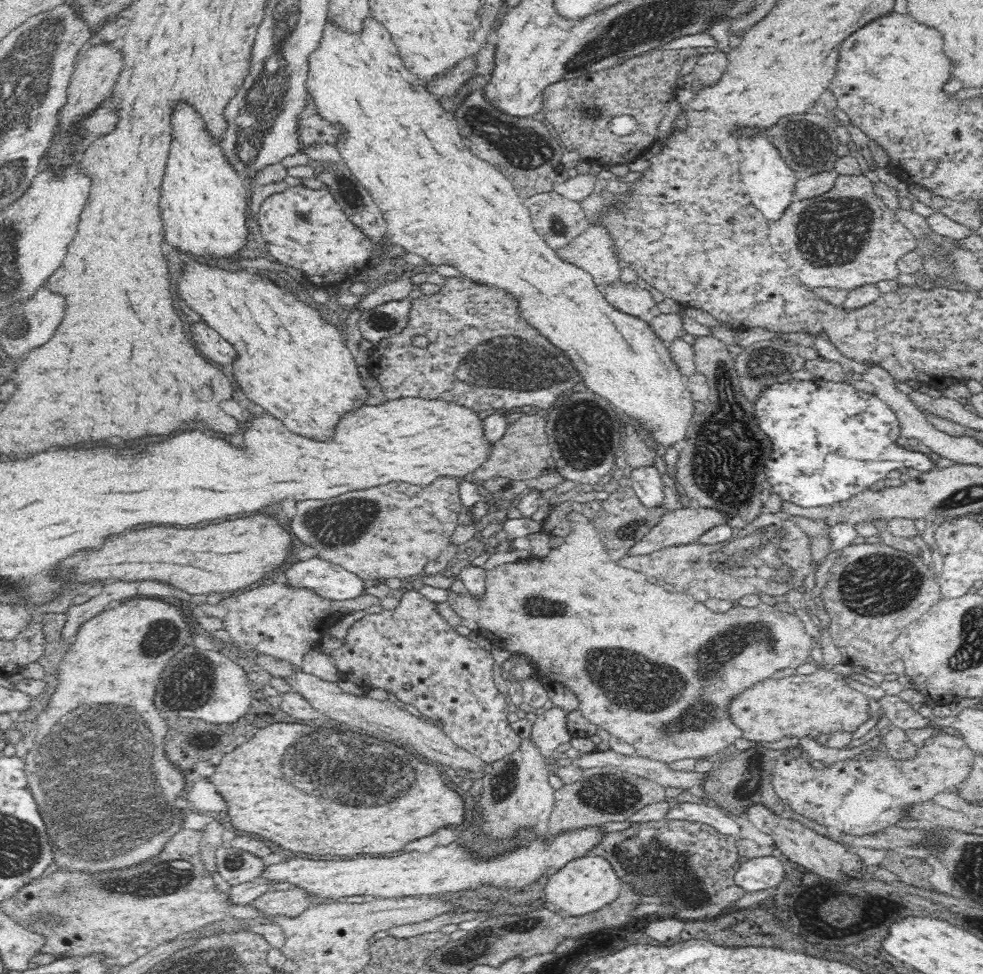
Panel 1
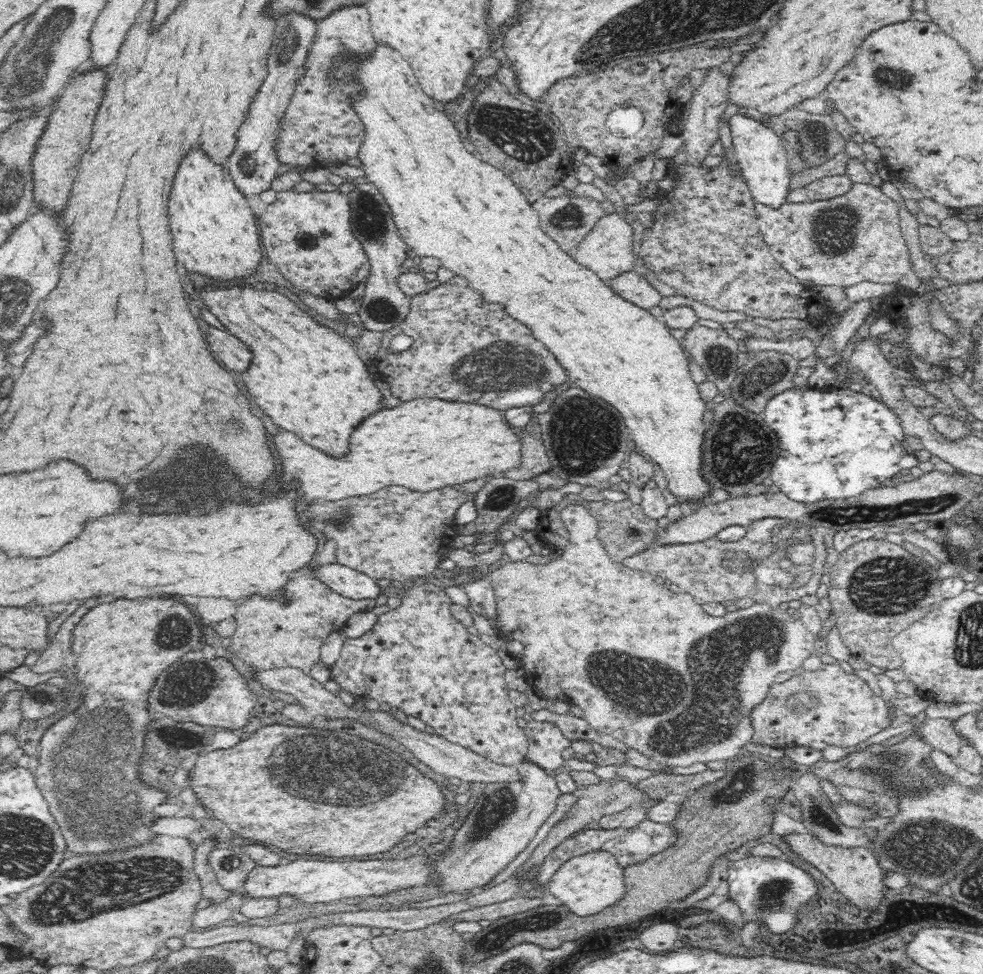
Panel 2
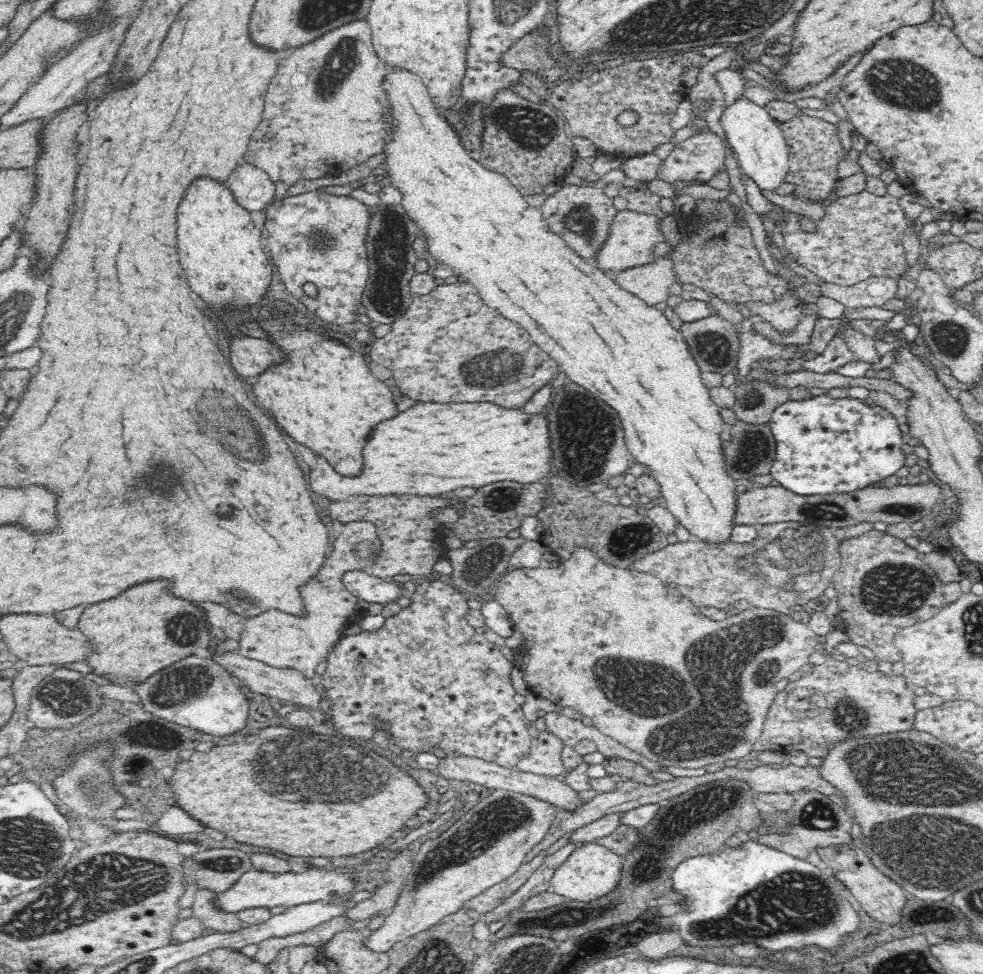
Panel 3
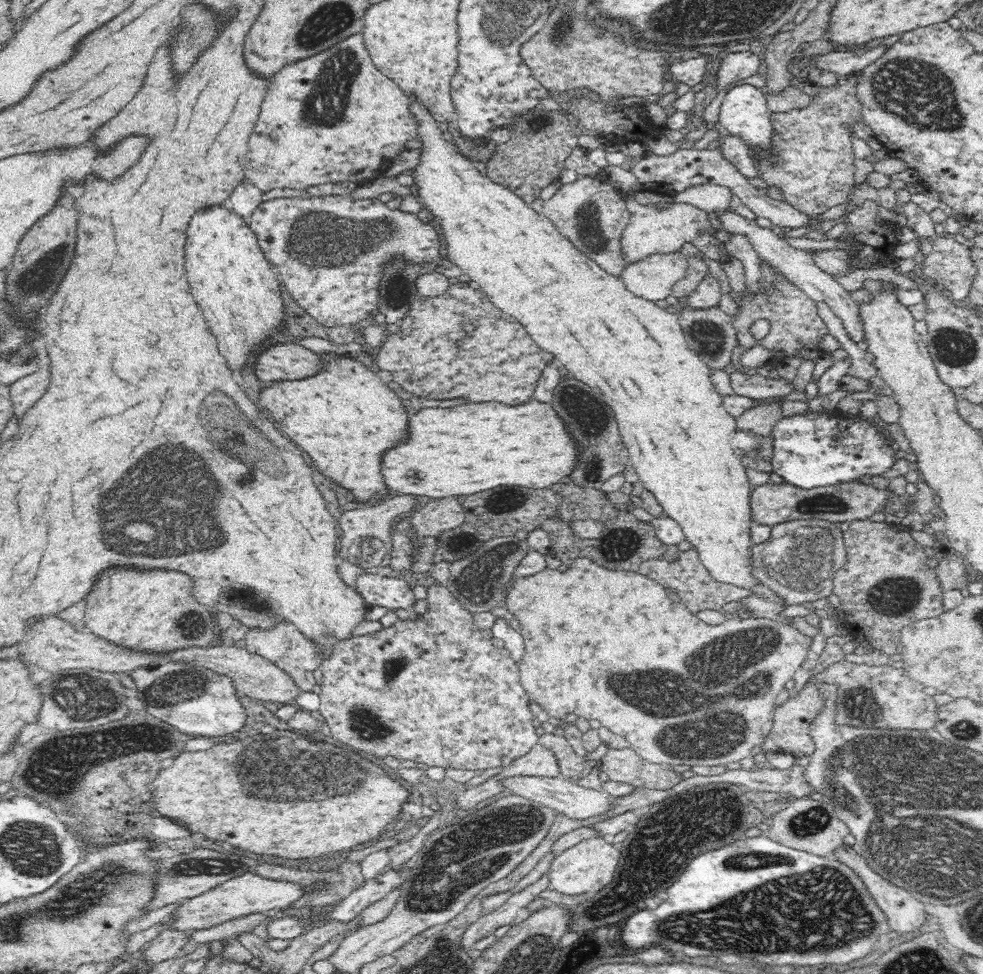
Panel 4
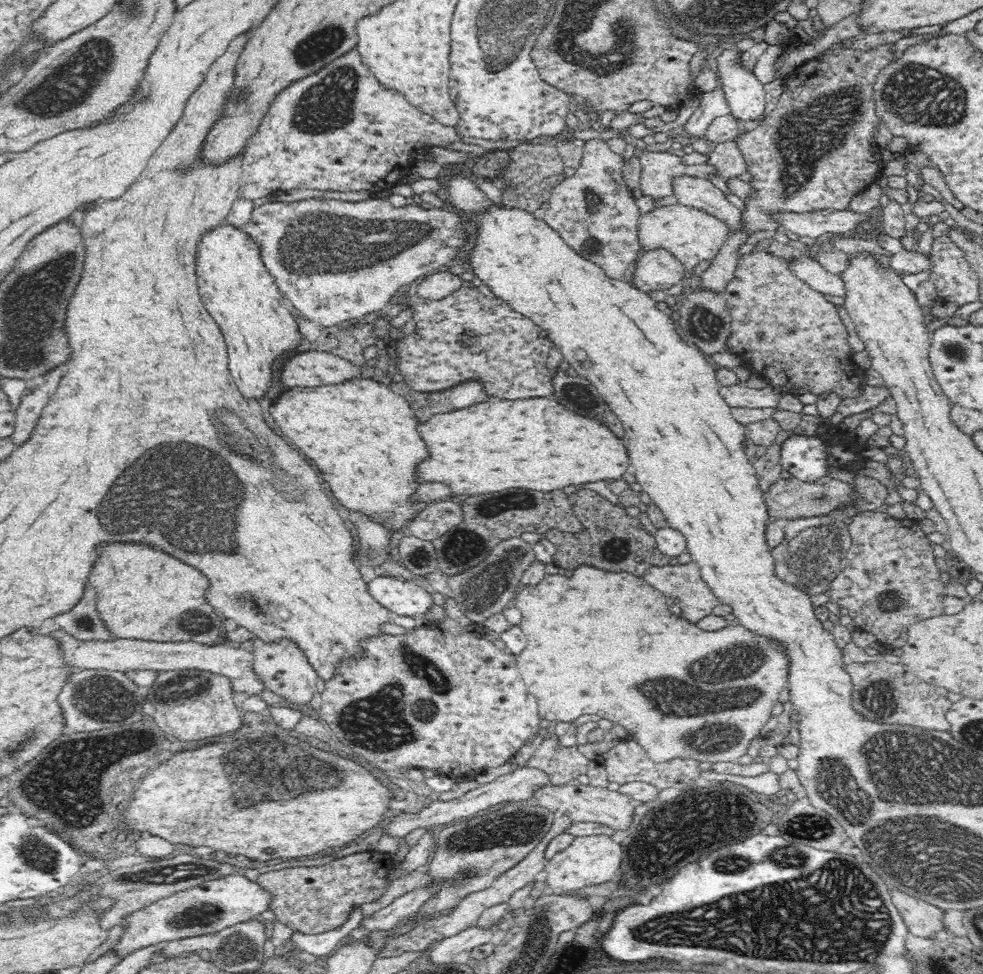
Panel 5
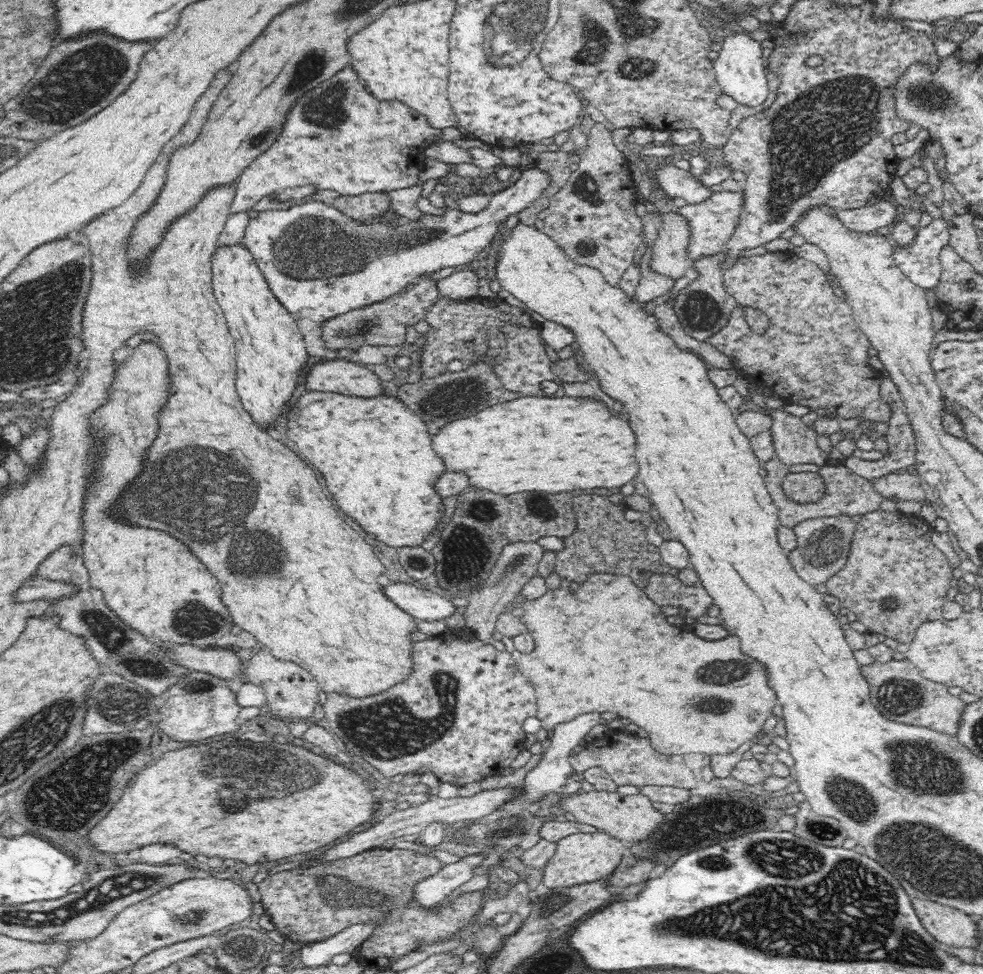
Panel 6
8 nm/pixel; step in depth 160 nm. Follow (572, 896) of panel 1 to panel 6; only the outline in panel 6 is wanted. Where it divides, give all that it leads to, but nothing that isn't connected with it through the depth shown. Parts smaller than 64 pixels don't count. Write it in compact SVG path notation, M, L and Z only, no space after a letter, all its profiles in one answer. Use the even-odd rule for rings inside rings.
M604 831L574 833L557 842L556 852L541 869L543 883L549 889L570 888L608 878L618 868L624 856L625 846L620 839Z

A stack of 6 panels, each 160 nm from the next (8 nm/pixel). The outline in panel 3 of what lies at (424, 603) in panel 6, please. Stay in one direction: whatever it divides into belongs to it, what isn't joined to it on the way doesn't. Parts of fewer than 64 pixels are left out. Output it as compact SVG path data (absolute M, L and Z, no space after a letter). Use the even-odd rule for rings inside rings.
M365 569L346 571L341 581L348 592L368 603L392 603L405 594L398 583L372 576Z

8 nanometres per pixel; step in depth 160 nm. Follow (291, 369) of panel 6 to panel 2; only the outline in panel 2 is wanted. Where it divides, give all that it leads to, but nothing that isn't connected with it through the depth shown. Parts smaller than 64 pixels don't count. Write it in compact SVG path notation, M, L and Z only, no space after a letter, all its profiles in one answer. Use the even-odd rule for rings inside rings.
M194 148L194 156L184 156L174 178L168 200L174 254L186 270L204 274L216 282L240 280L254 274L262 260L259 226L244 196L224 164L212 162L204 150ZM252 285L206 286L202 300L208 310L224 324L224 328L240 338L252 350L252 366L242 372L242 382L254 402L278 426L294 432L310 446L324 450L330 456L348 452L352 430L372 412L382 408L382 396L374 385L368 366L360 359L354 344L331 327L312 319L284 294L252 288Z

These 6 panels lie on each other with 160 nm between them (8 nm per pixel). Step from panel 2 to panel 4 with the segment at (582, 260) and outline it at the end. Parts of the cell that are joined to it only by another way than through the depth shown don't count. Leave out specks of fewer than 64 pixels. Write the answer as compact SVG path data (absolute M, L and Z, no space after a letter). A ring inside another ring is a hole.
M633 190L625 194L626 207L630 211L626 228L620 236L621 252L626 264L635 263L648 256L680 251L685 242L690 242L708 259L721 260L726 256L725 246L714 238L707 212L688 203L673 203L668 208L656 209L642 205L631 196Z

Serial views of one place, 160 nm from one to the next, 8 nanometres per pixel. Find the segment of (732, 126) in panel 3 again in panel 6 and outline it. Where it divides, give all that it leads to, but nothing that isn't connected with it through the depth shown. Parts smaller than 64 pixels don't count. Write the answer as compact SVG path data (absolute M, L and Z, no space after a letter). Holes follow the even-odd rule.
M725 33L721 38L721 49L713 62L717 84L724 95L732 97L738 104L757 108L769 96L766 83L767 69L762 64L760 43L747 33Z

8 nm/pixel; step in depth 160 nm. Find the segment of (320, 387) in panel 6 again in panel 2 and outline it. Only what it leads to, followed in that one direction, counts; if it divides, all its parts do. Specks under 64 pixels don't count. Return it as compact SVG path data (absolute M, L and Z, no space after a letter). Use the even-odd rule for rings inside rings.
M218 328L206 330L206 340L214 356L230 370L244 372L250 366L250 348L246 348L238 338L234 338L228 332L222 332Z

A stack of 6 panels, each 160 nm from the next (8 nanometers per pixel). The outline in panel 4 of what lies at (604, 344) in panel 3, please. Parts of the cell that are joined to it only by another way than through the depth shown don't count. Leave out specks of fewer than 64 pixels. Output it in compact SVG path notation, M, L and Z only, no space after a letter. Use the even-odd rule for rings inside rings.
M410 100L409 110L412 117L416 120L418 126L418 137L416 140L422 143L420 148L419 163L412 168L414 174L413 192L416 199L422 203L422 208L426 208L432 213L434 217L434 224L437 226L439 234L444 237L444 246L447 247L447 262L456 265L462 274L466 274L469 280L478 284L480 292L488 298L490 302L498 308L502 313L514 316L516 321L526 326L528 330L528 337L533 344L552 355L552 358L558 361L558 365L564 366L566 370L572 370L576 374L576 380L586 382L588 386L592 386L594 390L598 390L604 398L604 402L612 404L612 410L616 414L618 426L620 426L620 434L622 434L623 443L628 448L628 459L632 462L632 466L638 474L639 481L646 490L650 490L654 494L657 501L661 504L664 514L670 518L678 521L682 527L685 538L690 542L692 547L699 552L699 559L707 569L707 572L712 575L712 578L728 585L734 585L739 588L748 589L752 591L754 596L746 598L742 602L748 608L750 614L745 617L760 617L770 618L772 620L780 621L782 623L789 623L786 618L780 617L780 612L785 609L781 598L776 593L771 592L766 585L758 584L758 579L752 575L752 559L750 559L750 526L754 524L752 517L750 517L750 486L748 478L744 473L745 466L740 462L740 458L734 454L734 448L730 446L733 433L738 429L736 426L736 419L731 415L722 404L721 395L715 390L713 386L712 370L706 363L698 356L687 343L686 335L678 322L678 313L670 313L666 309L658 307L655 302L646 300L645 298L636 296L626 287L622 279L617 276L612 276L606 272L600 265L596 264L592 259L587 258L581 254L578 249L571 244L569 240L561 234L561 232L554 226L551 220L548 220L541 212L538 212L525 201L517 193L510 191L510 189L492 181L487 175L480 174L474 162L468 160L460 151L454 142L444 138L444 130L441 128L441 123L437 122L430 111L426 109L426 105L418 102L418 100Z

